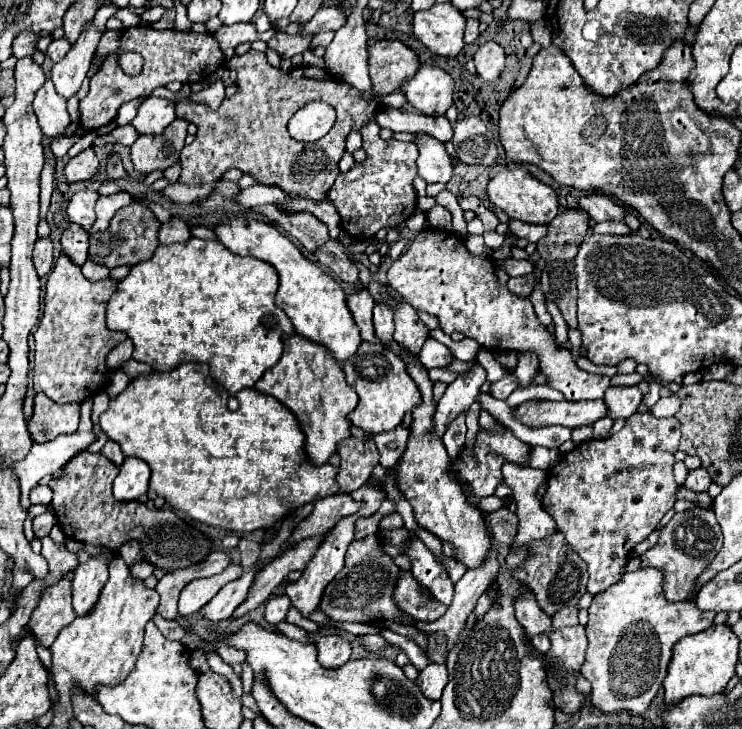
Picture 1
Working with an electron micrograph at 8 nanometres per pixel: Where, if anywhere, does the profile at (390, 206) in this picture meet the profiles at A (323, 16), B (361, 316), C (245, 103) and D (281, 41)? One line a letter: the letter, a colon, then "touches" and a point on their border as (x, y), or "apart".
A: apart
B: apart
C: touches (332, 185)
D: apart

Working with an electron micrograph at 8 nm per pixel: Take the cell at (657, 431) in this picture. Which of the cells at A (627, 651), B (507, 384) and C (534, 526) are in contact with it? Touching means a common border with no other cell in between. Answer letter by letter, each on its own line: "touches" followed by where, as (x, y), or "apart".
A: touches (612, 585)
B: apart
C: touches (552, 518)

